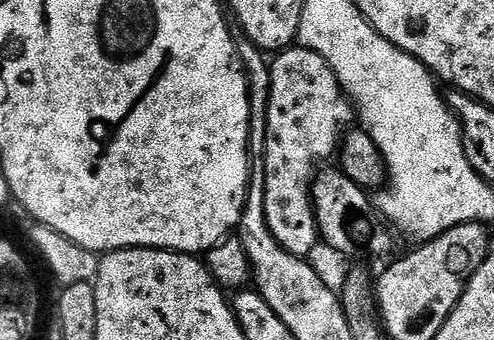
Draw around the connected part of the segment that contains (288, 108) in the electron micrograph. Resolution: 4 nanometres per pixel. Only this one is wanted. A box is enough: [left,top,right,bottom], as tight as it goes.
[264,45,355,259]

